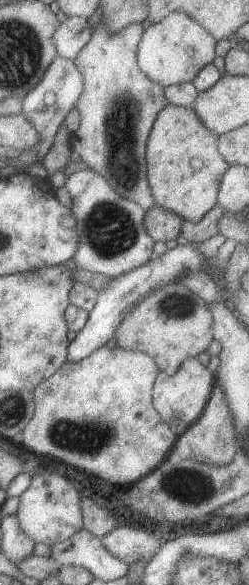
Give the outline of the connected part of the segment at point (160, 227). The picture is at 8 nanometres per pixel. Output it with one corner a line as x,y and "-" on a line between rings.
167,104
157,114
146,151
148,182
155,205
144,215
145,229
154,241
176,240
183,220
197,223
218,203
221,179
230,168
219,151
218,139
193,108

